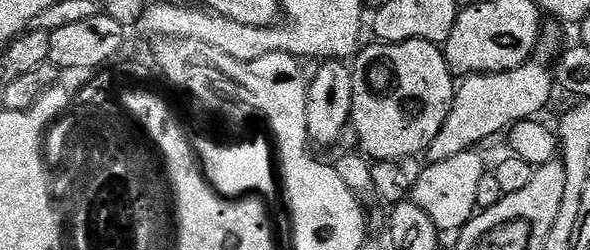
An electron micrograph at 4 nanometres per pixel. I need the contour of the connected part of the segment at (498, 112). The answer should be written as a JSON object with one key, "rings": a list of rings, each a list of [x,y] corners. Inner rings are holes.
{"rings":[[[544,32],[539,38],[537,60],[529,60],[508,73],[477,73],[464,76],[458,82],[449,119],[445,119],[445,127],[441,127],[437,139],[433,139],[427,149],[426,160],[432,162],[453,159],[453,155],[474,150],[489,135],[510,130],[517,121],[538,118],[539,112],[551,101],[553,73],[548,66],[552,64],[560,49],[558,39],[553,34]],[[538,57],[541,64],[548,64],[547,69],[538,65]]]}

